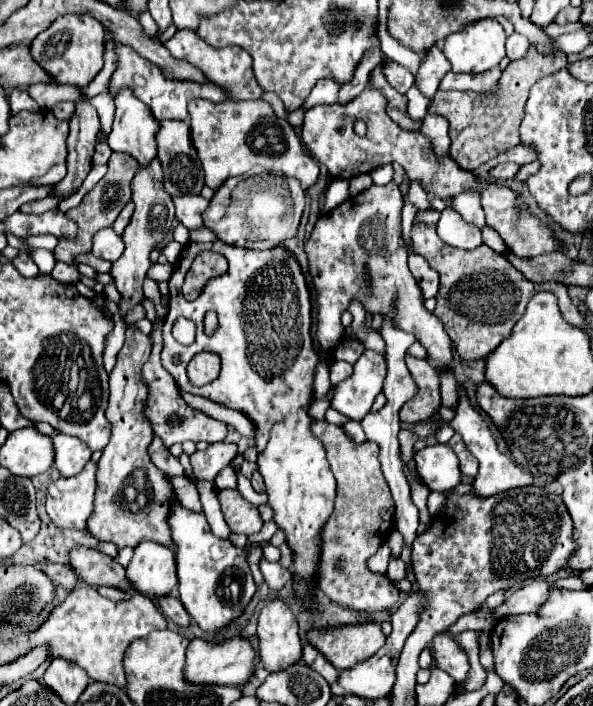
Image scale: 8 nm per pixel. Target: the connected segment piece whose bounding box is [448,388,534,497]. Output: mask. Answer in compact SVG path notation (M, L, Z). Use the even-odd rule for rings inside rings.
M460 388L460 397L458 405L455 411L454 419L448 421L448 425L462 435L468 451L478 459L480 463L480 469L478 469L478 475L474 477L474 483L472 483L472 495L476 497L492 497L492 495L498 495L498 493L504 493L508 489L516 489L516 487L526 487L526 485L532 485L534 483L534 477L524 471L520 465L516 465L510 457L502 455L496 447L496 441L492 439L492 433L488 429L488 425L482 421L480 413L474 411L470 407L470 400L464 393L464 389Z

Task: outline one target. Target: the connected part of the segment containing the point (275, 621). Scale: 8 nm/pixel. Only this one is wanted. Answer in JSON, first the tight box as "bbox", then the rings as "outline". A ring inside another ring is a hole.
{"bbox":[258,601,302,671],"outline":[[[280,601],[266,603],[258,619],[260,659],[266,671],[284,671],[302,659],[302,641],[294,613]]]}

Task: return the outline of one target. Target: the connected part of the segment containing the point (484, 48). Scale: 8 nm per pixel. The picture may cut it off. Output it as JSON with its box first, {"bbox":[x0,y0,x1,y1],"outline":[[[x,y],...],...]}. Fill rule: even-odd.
{"bbox":[442,19,506,75],"outline":[[[480,19],[472,25],[468,25],[464,31],[448,35],[444,41],[442,53],[452,63],[454,73],[476,75],[476,73],[484,73],[484,71],[490,71],[500,65],[500,61],[506,57],[504,43],[506,43],[506,33],[504,33],[502,25],[496,19]]]}

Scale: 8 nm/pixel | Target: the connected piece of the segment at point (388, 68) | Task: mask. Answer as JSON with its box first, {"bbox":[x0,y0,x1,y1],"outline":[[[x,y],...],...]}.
{"bbox":[384,61,414,95],"outline":[[[394,61],[388,63],[388,65],[384,65],[384,75],[386,75],[388,83],[396,91],[400,91],[402,95],[406,95],[406,91],[414,85],[414,75],[406,67],[402,67],[402,65],[394,63]]]}

